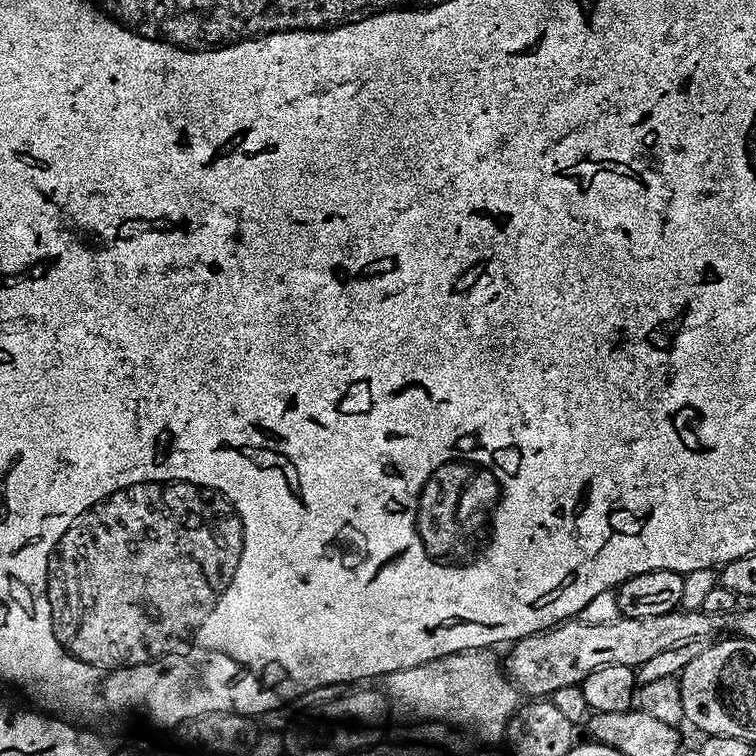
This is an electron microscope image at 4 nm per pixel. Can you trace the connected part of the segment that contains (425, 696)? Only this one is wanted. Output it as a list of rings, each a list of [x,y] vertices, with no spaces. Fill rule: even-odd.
[[[473,650],[470,652],[455,652],[449,656],[443,656],[430,662],[422,662],[422,666],[410,666],[406,670],[392,672],[383,681],[382,688],[386,693],[387,703],[390,705],[390,712],[396,715],[396,724],[400,728],[405,728],[408,732],[413,732],[416,736],[425,736],[428,740],[437,740],[440,744],[449,744],[452,748],[472,748],[475,744],[492,744],[495,740],[503,741],[508,731],[508,720],[521,707],[522,696],[515,684],[508,679],[505,669],[498,661],[492,657],[493,653],[488,650]]]

